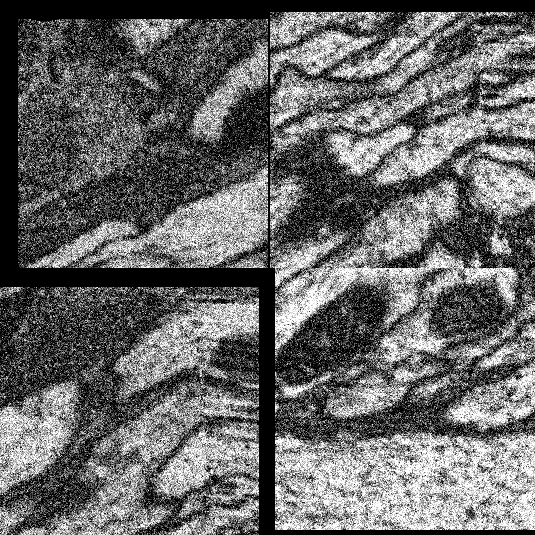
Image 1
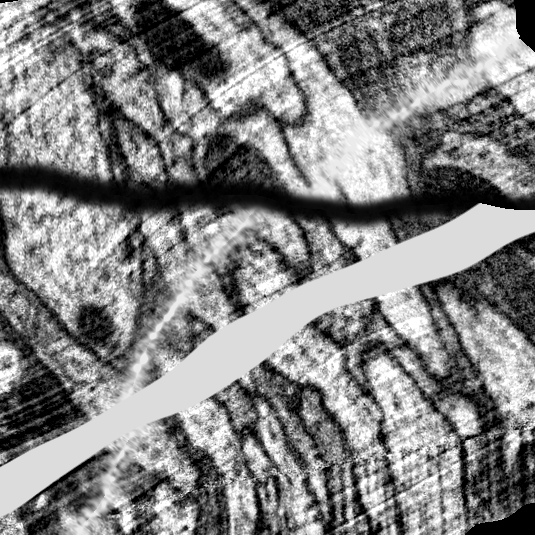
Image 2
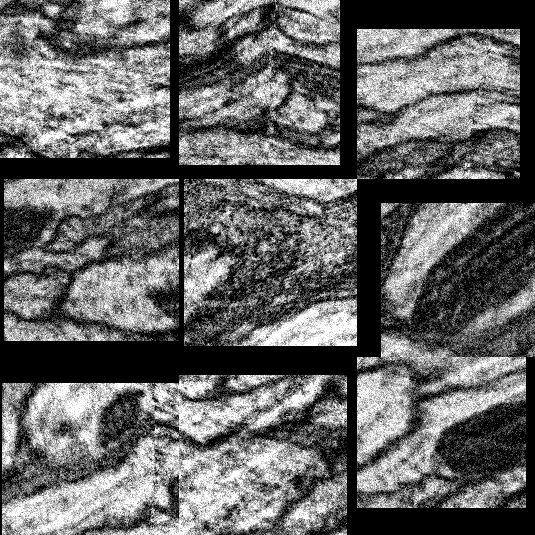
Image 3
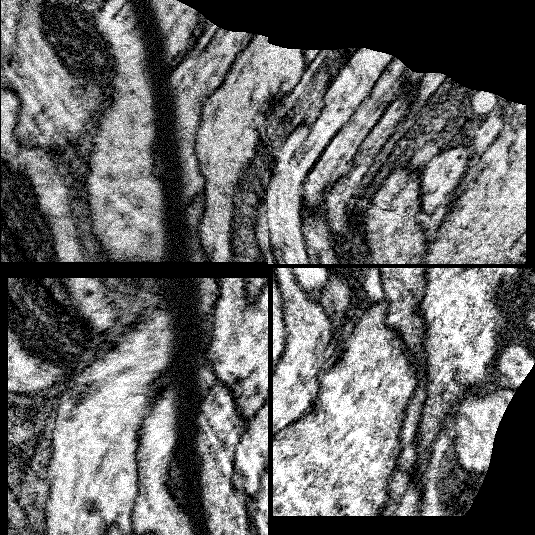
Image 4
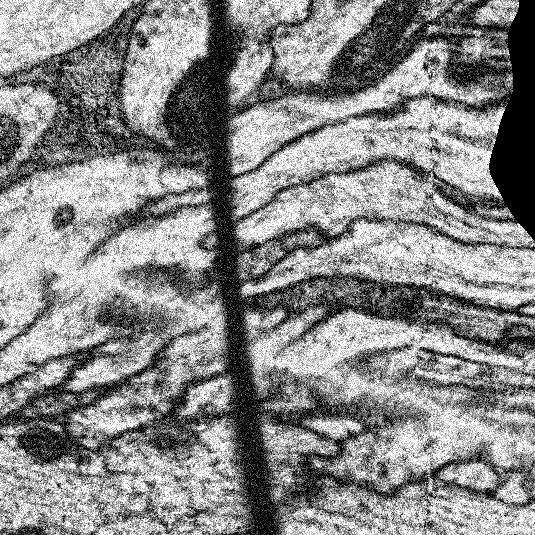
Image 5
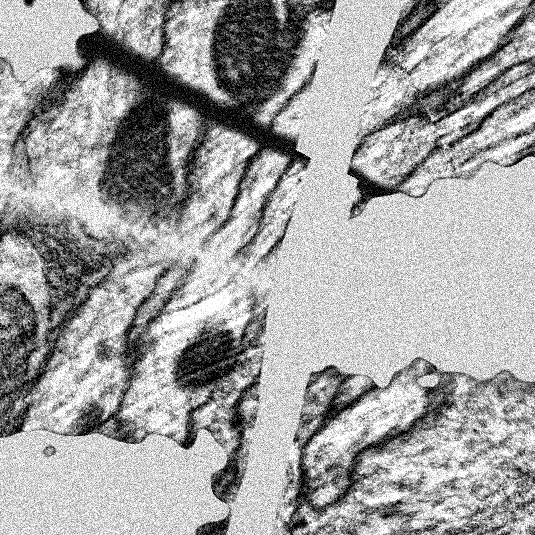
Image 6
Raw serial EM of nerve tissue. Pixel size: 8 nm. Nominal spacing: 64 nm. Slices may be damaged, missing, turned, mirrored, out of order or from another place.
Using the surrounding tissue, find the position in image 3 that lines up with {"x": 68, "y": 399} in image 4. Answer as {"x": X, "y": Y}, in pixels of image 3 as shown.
{"x": 351, "y": 304}

